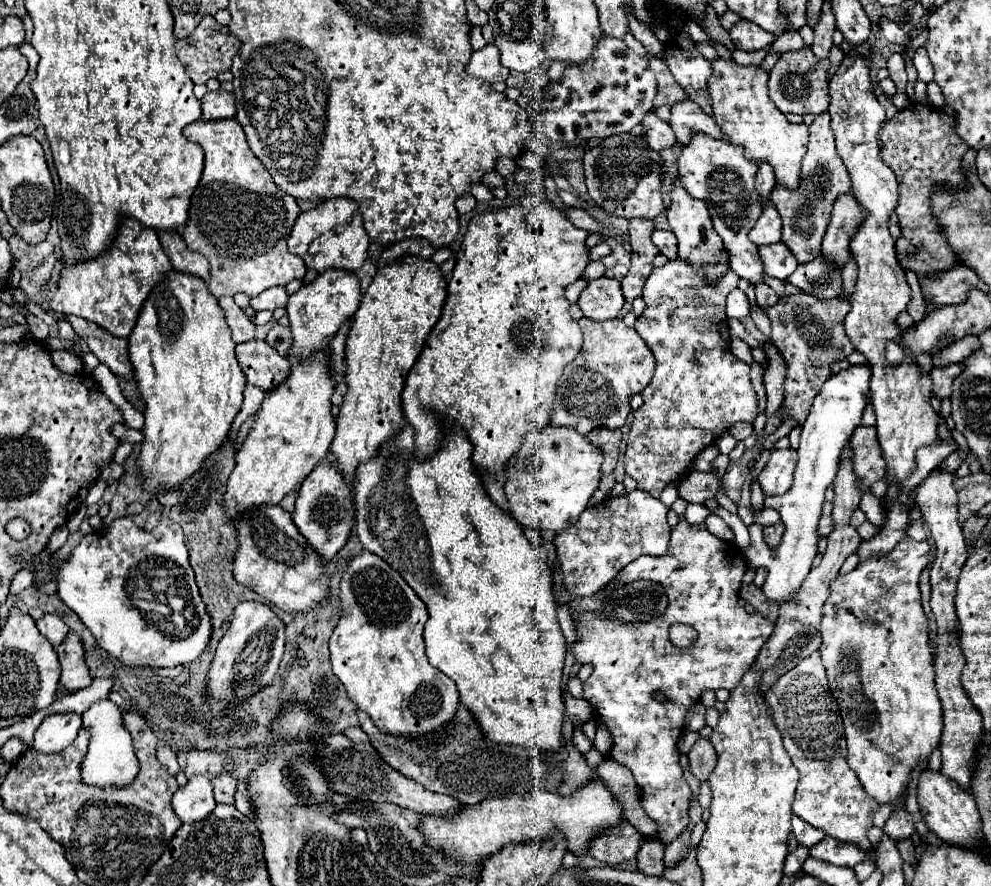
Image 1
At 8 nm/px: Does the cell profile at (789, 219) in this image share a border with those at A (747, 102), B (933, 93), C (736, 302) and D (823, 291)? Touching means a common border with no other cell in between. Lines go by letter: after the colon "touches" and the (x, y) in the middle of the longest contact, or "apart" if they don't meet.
A: touches (800, 168)
B: apart
C: apart
D: touches (809, 262)

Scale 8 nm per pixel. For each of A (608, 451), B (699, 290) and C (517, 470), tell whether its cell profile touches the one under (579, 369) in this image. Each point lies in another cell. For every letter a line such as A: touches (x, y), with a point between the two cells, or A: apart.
A: touches (603, 426)
B: touches (651, 352)
C: touches (569, 428)

